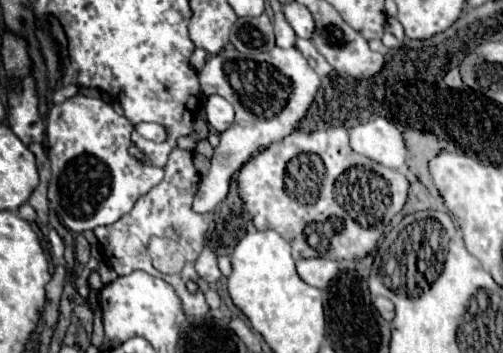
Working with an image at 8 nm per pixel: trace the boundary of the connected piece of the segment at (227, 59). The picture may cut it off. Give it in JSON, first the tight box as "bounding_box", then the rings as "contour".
{"bounding_box":[192,44,320,214],"contour":[[[228,44],[216,56],[210,56],[198,76],[204,96],[218,94],[226,98],[236,110],[236,120],[220,134],[220,144],[214,150],[210,172],[200,182],[194,198],[192,210],[206,214],[228,196],[232,176],[240,172],[240,168],[258,148],[278,142],[294,132],[296,124],[304,118],[310,102],[314,100],[314,94],[318,92],[320,78],[296,48],[274,46],[270,52],[242,54],[232,44]]]}

